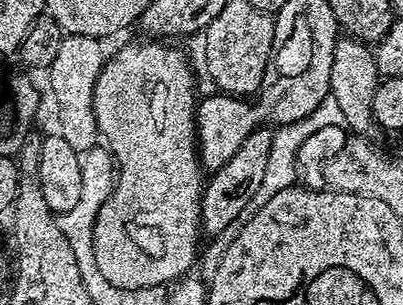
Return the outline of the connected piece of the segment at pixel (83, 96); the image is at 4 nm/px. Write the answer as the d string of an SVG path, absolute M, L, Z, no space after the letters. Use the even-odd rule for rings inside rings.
M83 35L63 36L59 45L58 53L50 67L47 68L46 75L50 83L52 95L58 107L58 133L64 137L64 141L80 153L92 147L97 146L99 140L98 126L94 121L94 80L96 78L96 69L94 63L94 51L102 46L99 40L84 37Z

